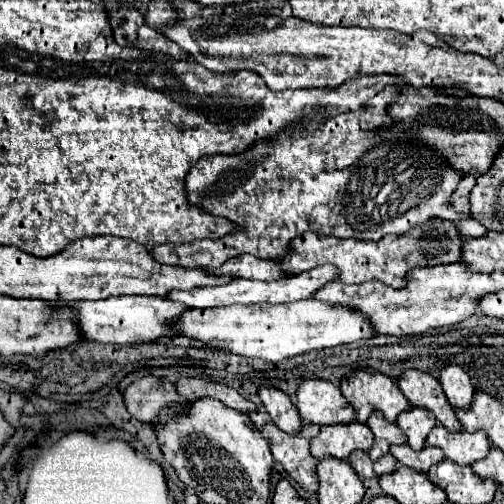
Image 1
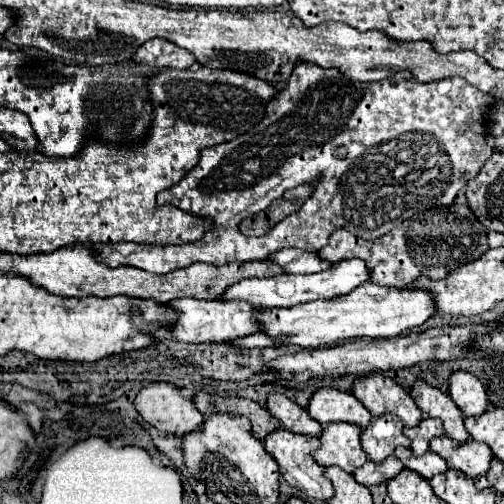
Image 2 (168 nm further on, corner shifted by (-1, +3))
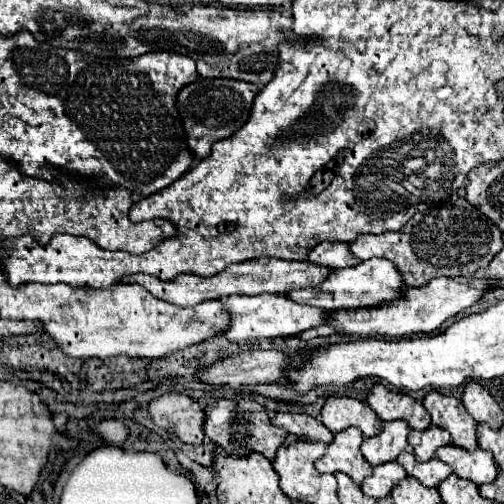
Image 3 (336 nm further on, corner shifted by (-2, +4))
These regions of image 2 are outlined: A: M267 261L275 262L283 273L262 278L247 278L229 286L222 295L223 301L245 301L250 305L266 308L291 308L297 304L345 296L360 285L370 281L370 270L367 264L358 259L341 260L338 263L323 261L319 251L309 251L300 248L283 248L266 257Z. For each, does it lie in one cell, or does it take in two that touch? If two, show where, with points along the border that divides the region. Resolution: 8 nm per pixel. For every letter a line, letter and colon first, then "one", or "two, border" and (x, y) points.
A: two, border (331, 265), (312, 273), (283, 273)

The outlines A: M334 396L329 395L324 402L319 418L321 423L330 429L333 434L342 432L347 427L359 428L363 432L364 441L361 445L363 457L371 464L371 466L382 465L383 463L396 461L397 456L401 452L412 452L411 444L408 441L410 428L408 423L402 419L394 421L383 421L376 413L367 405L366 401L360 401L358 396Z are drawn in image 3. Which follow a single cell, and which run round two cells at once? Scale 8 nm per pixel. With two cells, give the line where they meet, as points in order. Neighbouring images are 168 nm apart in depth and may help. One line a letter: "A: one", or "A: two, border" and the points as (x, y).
A: two, border (384, 421), (378, 432), (364, 438)

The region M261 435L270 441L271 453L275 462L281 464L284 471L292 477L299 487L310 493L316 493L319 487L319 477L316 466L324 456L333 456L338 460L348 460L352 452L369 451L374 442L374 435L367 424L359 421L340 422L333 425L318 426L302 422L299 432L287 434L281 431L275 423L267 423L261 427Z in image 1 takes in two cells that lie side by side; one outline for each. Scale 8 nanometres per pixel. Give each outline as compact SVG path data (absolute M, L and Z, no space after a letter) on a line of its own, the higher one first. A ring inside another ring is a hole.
M359 421L340 422L320 426L319 433L310 442L310 450L318 460L324 456L348 460L356 450L369 451L373 442L374 435L367 424Z
M302 422L299 432L287 434L275 423L261 427L261 435L270 441L271 453L275 462L281 464L284 471L292 477L299 487L310 493L316 493L319 477L316 466L320 460L313 457L310 442L319 433L320 426Z

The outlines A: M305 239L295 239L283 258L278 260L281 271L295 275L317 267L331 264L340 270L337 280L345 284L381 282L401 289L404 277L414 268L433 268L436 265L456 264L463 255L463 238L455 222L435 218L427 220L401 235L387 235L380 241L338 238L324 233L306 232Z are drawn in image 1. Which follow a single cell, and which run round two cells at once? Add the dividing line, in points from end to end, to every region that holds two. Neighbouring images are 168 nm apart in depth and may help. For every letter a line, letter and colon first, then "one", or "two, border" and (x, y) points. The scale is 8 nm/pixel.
A: one

